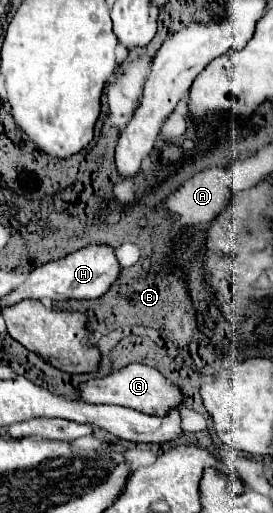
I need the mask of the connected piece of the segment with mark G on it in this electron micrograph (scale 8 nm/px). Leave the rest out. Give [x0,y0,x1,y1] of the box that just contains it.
[81,364,185,416]

